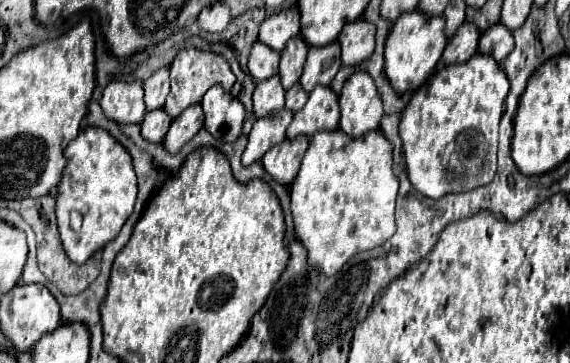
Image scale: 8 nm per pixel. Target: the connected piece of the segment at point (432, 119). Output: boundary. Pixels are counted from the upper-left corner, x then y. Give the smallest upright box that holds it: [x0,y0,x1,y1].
[401,55,509,197]

